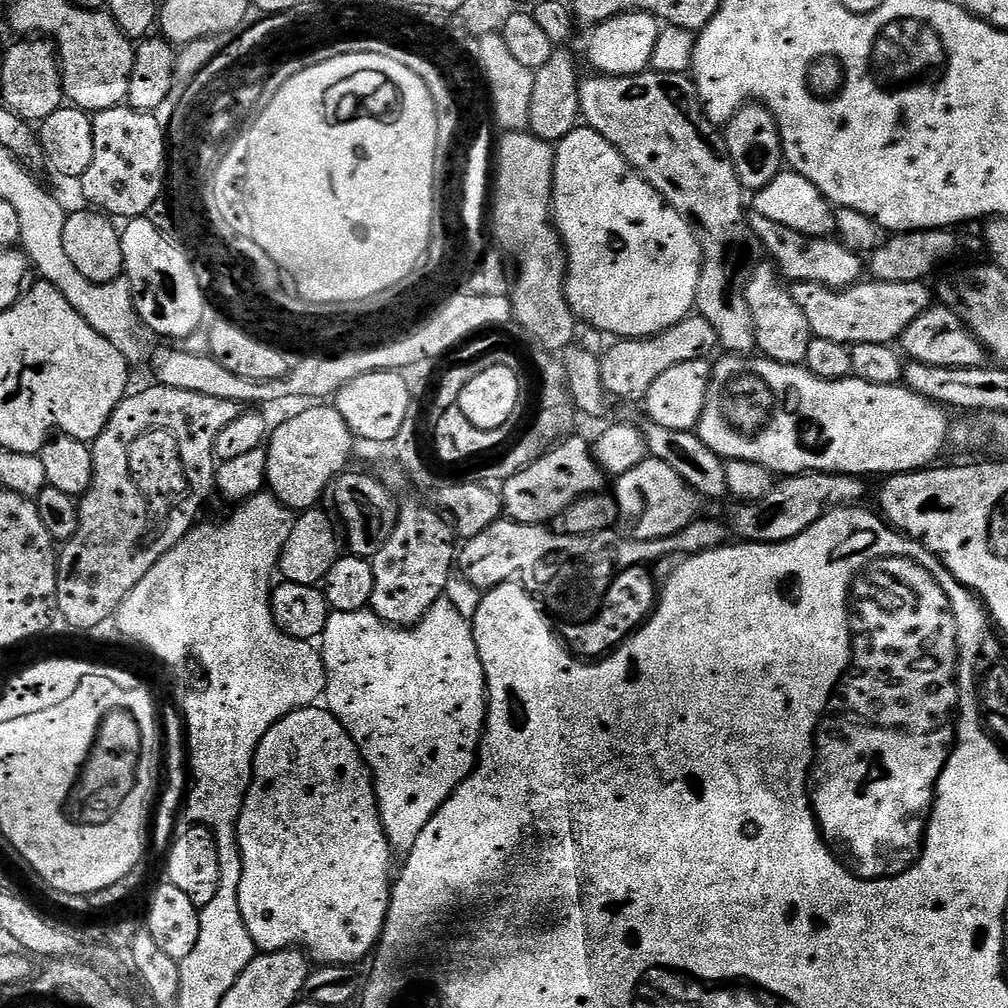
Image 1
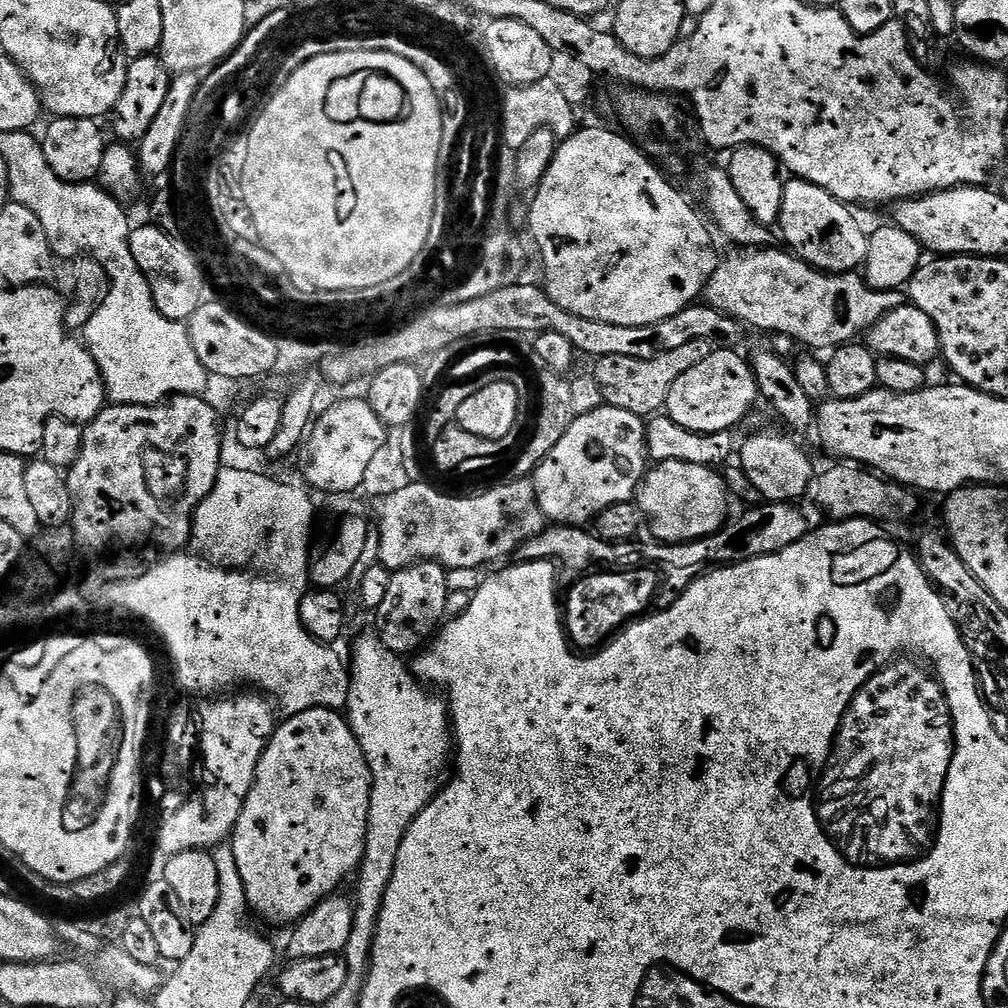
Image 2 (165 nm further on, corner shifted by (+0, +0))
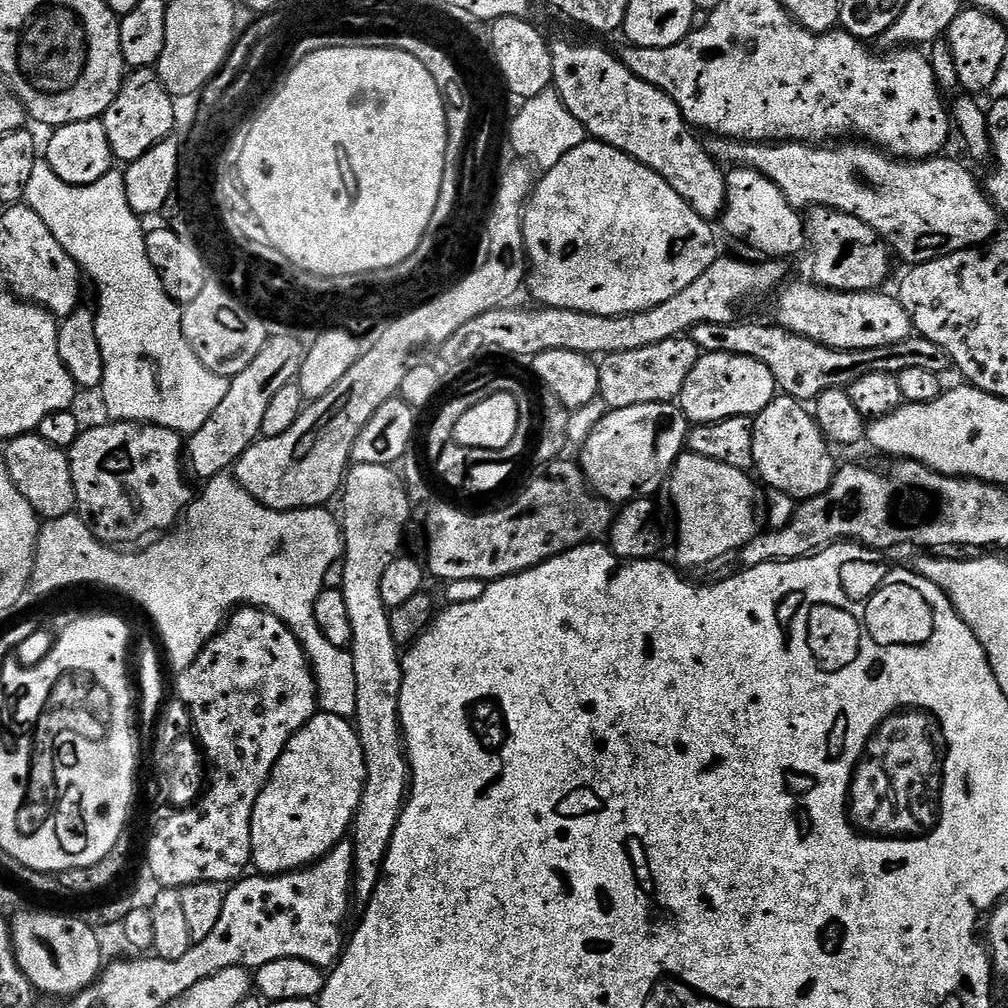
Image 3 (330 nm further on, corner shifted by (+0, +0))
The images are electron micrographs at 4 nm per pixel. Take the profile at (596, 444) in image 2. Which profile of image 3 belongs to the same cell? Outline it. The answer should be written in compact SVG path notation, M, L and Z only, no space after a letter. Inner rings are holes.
M676 402L613 408L604 415L602 422L598 422L598 426L594 426L587 442L579 445L578 463L591 491L613 506L623 506L637 498L652 498L659 488L665 487L672 467L676 465L680 453L685 451L689 431L690 421Z

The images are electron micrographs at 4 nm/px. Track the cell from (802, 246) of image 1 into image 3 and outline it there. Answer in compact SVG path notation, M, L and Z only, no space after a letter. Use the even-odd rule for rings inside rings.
M552 40L552 82L554 90L562 98L564 105L582 122L585 133L593 140L614 146L637 160L642 166L654 170L674 190L678 190L685 202L703 220L716 222L721 219L726 202L726 172L708 153L705 141L699 140L691 124L684 119L682 110L665 92L642 82L627 66L619 55L611 56L596 44L575 44L572 40Z

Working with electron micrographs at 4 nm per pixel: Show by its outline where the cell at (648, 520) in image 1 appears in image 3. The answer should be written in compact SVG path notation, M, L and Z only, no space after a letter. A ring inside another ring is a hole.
M687 450L680 453L666 488L672 491L672 504L680 523L680 549L676 556L681 569L700 568L731 552L739 553L758 535L755 483L757 481L748 472L734 470L734 466L702 458Z

